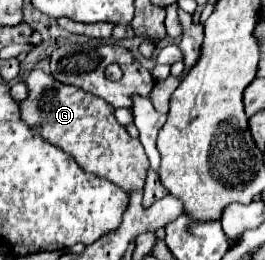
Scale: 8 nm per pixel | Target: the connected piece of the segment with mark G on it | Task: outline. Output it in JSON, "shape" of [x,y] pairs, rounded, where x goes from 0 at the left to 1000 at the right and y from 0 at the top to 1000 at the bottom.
{"shape":[[[125,269],[102,292],[109,369],[79,392],[87,462],[147,500],[162,531],[268,592],[321,662],[374,669],[457,715],[472,738],[547,715],[562,623],[547,577],[517,531],[494,531],[479,500],[434,462],[426,408],[389,377],[351,369],[291,331],[253,331],[177,292],[162,269]]]}

